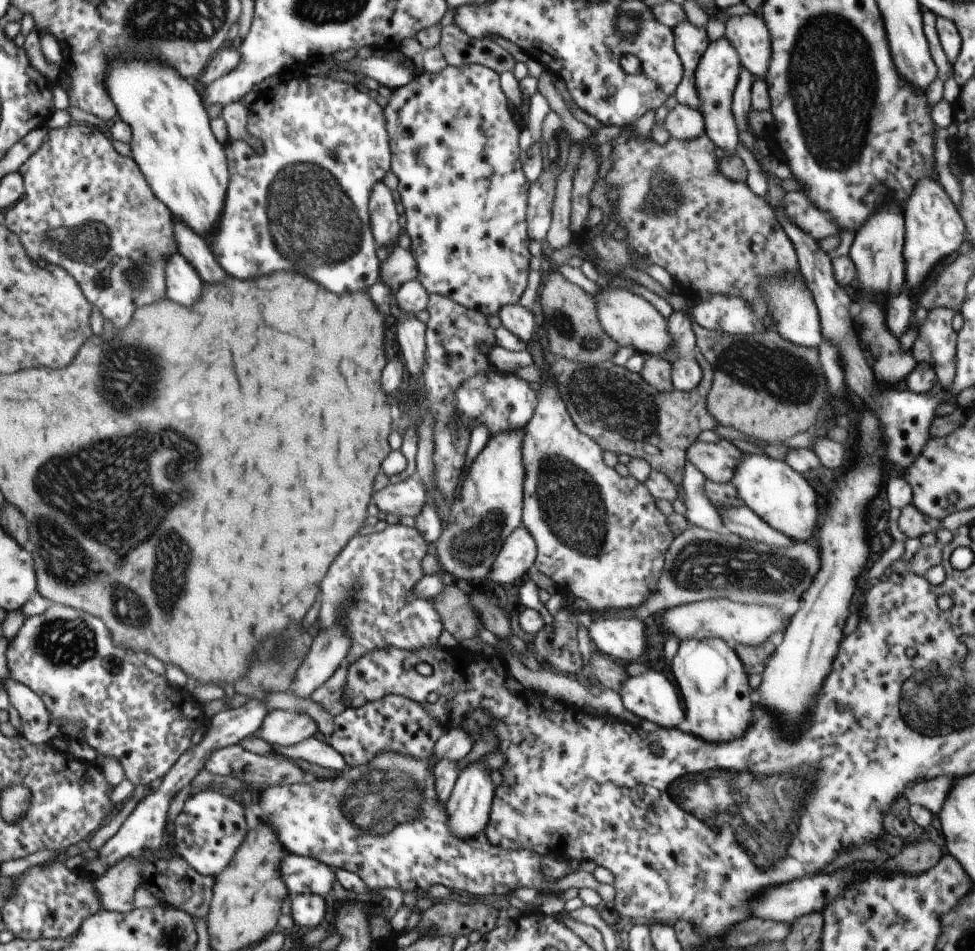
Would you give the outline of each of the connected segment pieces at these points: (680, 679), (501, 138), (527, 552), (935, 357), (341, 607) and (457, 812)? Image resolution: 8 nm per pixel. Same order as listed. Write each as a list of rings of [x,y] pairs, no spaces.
[[[694,638],[679,642],[678,652],[671,660],[672,674],[684,698],[685,729],[711,743],[725,743],[742,738],[752,724],[755,690],[748,683],[749,670],[722,638]]]
[[[466,63],[459,67],[448,65],[437,73],[422,72],[408,84],[392,90],[383,113],[391,150],[391,171],[398,177],[395,194],[397,201],[404,206],[404,214],[406,214],[404,231],[411,238],[409,249],[417,262],[416,279],[428,294],[436,293],[450,297],[456,304],[461,304],[462,307],[472,309],[474,312],[483,312],[487,317],[498,314],[504,305],[518,303],[528,282],[529,262],[532,257],[529,251],[531,240],[527,231],[527,200],[530,183],[525,179],[520,163],[518,138],[522,130],[518,129],[518,124],[511,113],[509,100],[501,89],[500,75],[487,66]]]
[[[520,526],[505,540],[498,556],[493,562],[488,582],[498,586],[520,583],[527,576],[528,570],[535,564],[537,546],[533,536]]]
[[[951,308],[931,309],[925,322],[919,324],[918,339],[912,348],[918,363],[933,366],[944,391],[953,383],[956,372],[957,332],[952,327],[955,314]]]
[[[386,525],[386,528],[369,535],[354,536],[348,546],[338,554],[328,574],[320,584],[322,608],[320,620],[316,622],[319,631],[340,623],[351,636],[351,647],[346,665],[352,664],[363,654],[384,647],[396,647],[409,651],[438,645],[438,638],[445,628],[431,600],[417,599],[411,594],[412,587],[424,574],[420,565],[422,558],[432,551],[419,530],[403,525]]]
[[[480,760],[459,771],[454,790],[445,804],[447,822],[450,832],[460,840],[473,839],[483,832],[489,821],[495,786],[490,780],[490,771],[486,770]]]

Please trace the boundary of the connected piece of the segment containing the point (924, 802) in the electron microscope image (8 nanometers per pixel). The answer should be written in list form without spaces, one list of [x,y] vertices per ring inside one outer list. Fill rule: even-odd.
[[[940,776],[932,780],[918,780],[910,788],[906,788],[904,796],[911,805],[920,805],[927,808],[932,814],[938,814],[950,788],[952,788],[950,778]]]

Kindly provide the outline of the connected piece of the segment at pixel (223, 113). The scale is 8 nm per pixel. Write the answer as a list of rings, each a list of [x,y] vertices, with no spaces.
[[[234,101],[220,109],[220,116],[226,123],[229,140],[228,144],[245,143],[252,146],[258,154],[264,154],[264,144],[259,138],[247,131],[249,109],[242,101]]]

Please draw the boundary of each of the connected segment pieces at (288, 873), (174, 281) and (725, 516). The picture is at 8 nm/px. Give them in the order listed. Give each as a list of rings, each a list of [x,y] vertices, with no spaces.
[[[286,852],[281,860],[280,872],[283,883],[286,885],[286,888],[292,896],[305,895],[308,893],[324,897],[332,891],[334,880],[336,880],[334,872],[330,870],[328,865],[325,865],[312,857],[295,855],[288,852]]]
[[[174,251],[165,260],[165,283],[170,290],[168,298],[178,300],[178,304],[192,304],[202,292],[202,280],[196,269],[179,251]]]
[[[746,505],[730,507],[729,509],[718,509],[718,512],[721,514],[726,530],[737,534],[740,538],[781,549],[790,549],[794,544],[794,540],[774,530]]]

